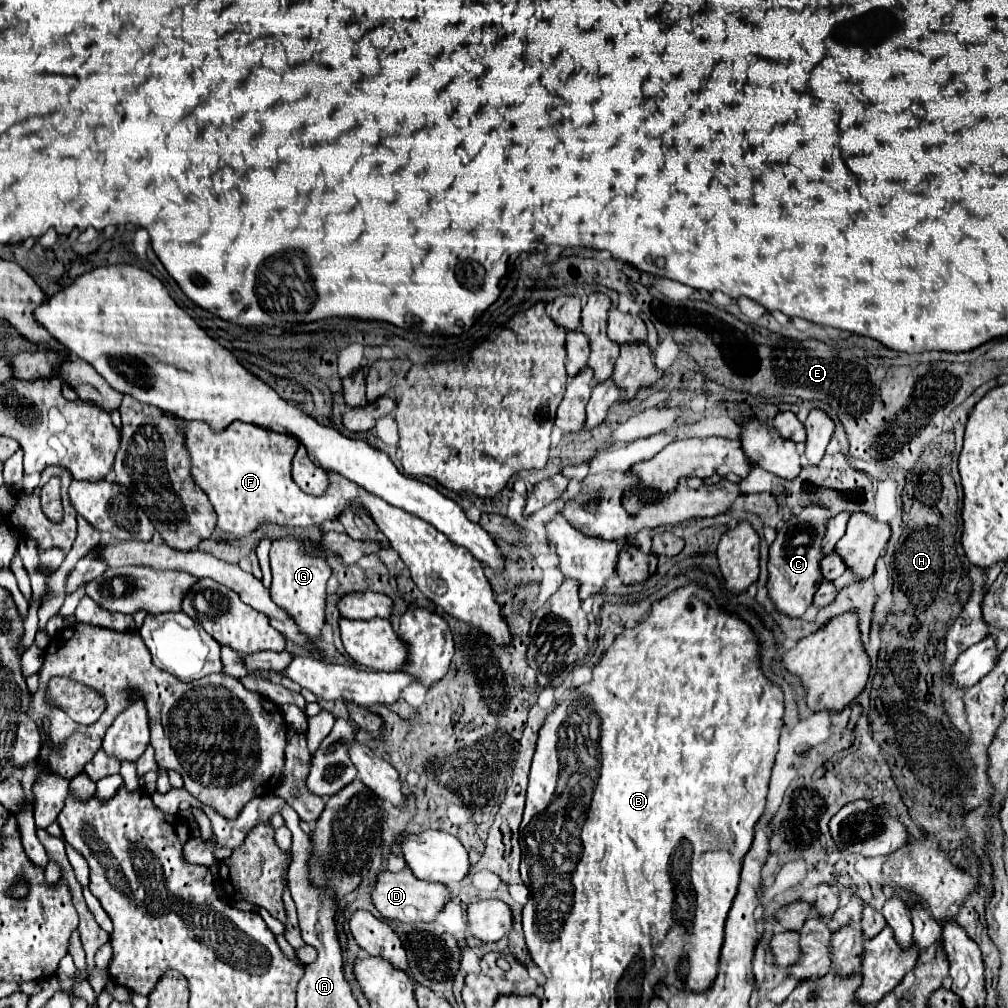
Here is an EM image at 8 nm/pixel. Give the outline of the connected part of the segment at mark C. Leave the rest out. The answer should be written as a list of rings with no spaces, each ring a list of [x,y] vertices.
[[[819,503],[803,507],[799,515],[793,515],[783,523],[783,527],[777,531],[773,545],[769,547],[769,595],[777,609],[791,617],[801,617],[807,611],[823,579],[823,575],[819,575],[819,563],[823,559],[821,541],[827,531],[827,521],[827,507]]]

